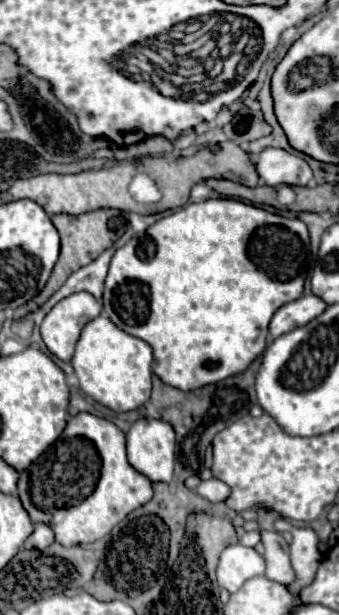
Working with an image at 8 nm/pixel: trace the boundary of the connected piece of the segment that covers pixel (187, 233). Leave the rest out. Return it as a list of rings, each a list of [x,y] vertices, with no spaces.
[[[236,199],[190,203],[156,221],[144,237],[132,237],[114,253],[104,287],[104,315],[152,347],[152,369],[166,385],[192,391],[218,383],[242,373],[262,355],[272,315],[302,295],[308,249],[308,229],[298,217],[286,219]]]

